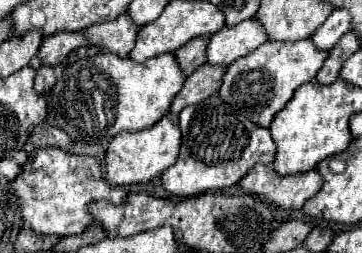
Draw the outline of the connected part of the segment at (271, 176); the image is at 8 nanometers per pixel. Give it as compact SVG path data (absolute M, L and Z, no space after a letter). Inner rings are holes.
M255 165L241 181L239 187L245 193L255 193L267 201L279 205L281 209L301 209L307 199L317 195L321 183L317 171L307 171L303 175L279 175L269 165Z

